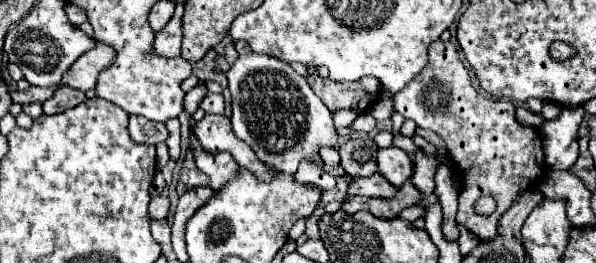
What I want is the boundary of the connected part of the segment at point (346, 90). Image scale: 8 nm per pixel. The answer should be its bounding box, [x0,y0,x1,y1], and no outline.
[306,66,382,112]

